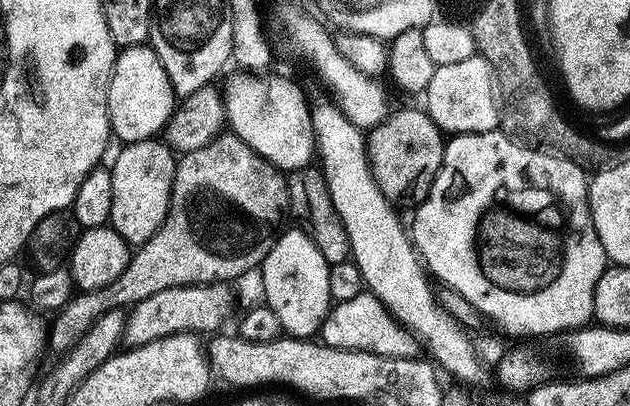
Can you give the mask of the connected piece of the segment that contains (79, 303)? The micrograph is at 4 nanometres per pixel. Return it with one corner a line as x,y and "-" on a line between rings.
223,134
218,136
212,142
208,142
208,146
200,146
200,150
185,153
177,161
174,170
174,181
172,182
172,194
170,195
170,209
164,218
164,222
156,230
156,234
152,234
152,238
148,238
148,242
144,242
131,255
129,264
120,274
118,280
112,281
110,285
97,289
94,292
79,291
71,296
70,301
63,308
59,308
53,317
54,325
50,328
50,344
54,348
62,348
61,350
69,350
74,347
79,339
90,329
92,322
96,322
96,318
100,318
108,310
113,308
125,309
127,306
139,304
144,298
148,298
152,294
160,294
160,290
168,290
176,286
188,286
189,284
221,284
223,282
237,281
245,272
253,272
261,265
263,258
268,254
268,250
273,246
276,237
279,235
280,228
277,224
281,222
282,215
287,215
290,203
286,197
286,176
274,168
264,157
256,154
256,150
249,148
239,136
233,134

